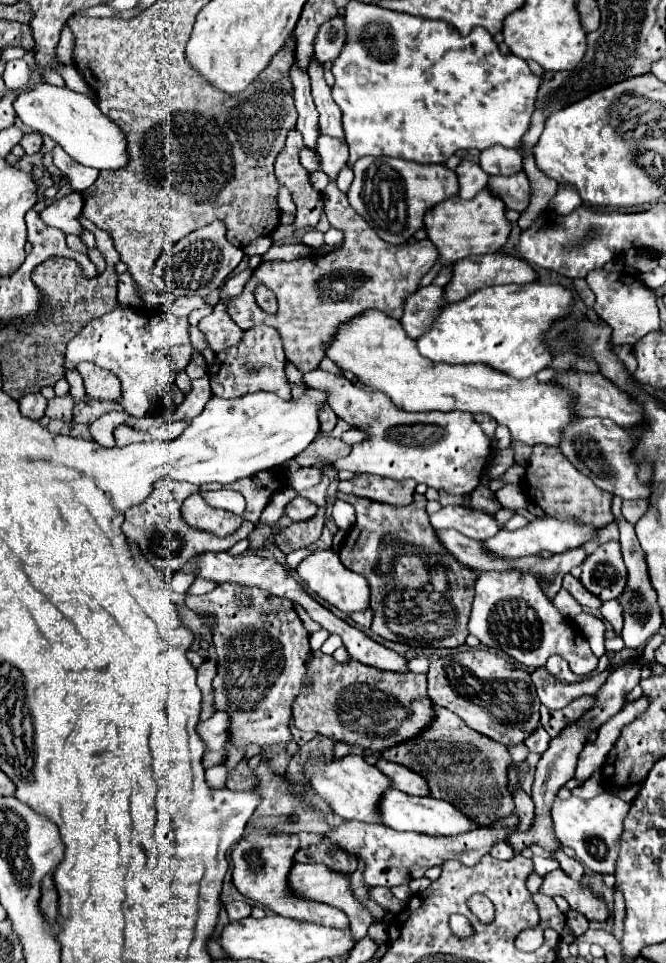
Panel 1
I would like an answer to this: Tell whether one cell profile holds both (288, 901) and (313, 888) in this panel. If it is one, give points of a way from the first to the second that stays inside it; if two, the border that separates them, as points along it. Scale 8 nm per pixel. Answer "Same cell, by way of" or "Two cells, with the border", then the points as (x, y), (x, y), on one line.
Two cells, with the border (294, 862), (288, 878), (290, 888), (299, 897), (310, 899), (311, 901), (319, 901), (319, 903), (326, 903), (341, 909), (349, 918), (349, 928)

